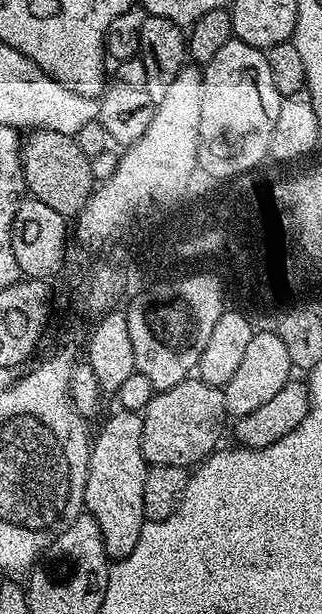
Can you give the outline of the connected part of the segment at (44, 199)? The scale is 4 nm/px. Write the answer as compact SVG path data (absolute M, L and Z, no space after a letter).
M37 129L26 134L21 145L21 156L26 192L41 199L41 203L46 203L48 207L53 207L53 211L62 217L78 218L90 199L87 195L89 188L97 184L97 177L91 170L92 158L81 151L76 138L57 134L56 131Z

